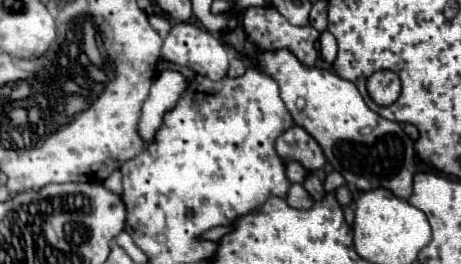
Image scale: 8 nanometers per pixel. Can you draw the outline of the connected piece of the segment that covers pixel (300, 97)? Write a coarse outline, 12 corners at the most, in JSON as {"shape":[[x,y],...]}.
{"shape":[[225,41],[279,83],[293,121],[359,191],[411,195],[411,137],[351,81]]}

